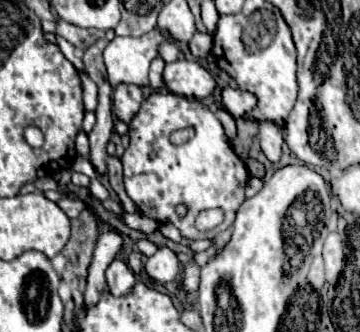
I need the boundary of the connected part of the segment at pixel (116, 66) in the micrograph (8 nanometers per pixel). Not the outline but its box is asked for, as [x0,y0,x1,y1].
[103,29,165,89]

